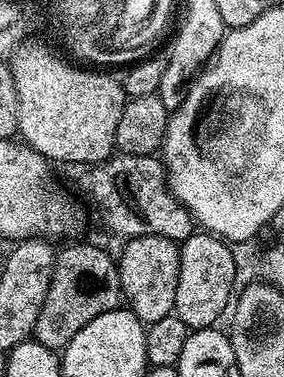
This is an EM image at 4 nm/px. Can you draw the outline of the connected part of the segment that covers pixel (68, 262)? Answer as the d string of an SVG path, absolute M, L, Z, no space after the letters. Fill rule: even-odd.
M75 242L72 246L60 249L55 256L55 271L51 277L51 287L45 296L45 304L41 304L41 316L37 316L37 324L33 335L34 341L40 342L45 348L56 352L62 351L64 346L89 324L99 314L104 314L110 310L120 309L123 289L119 279L119 267L116 259L111 258L99 246L94 246L91 242Z

